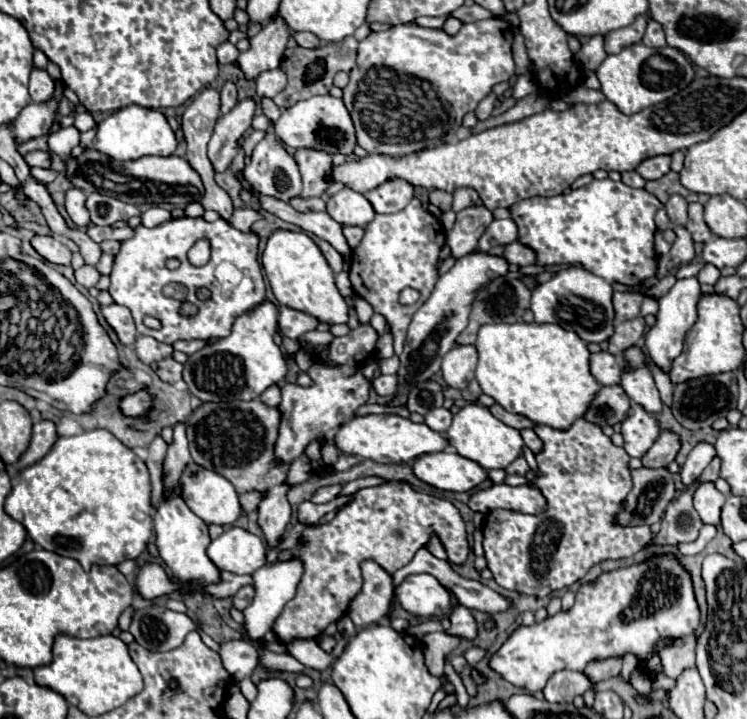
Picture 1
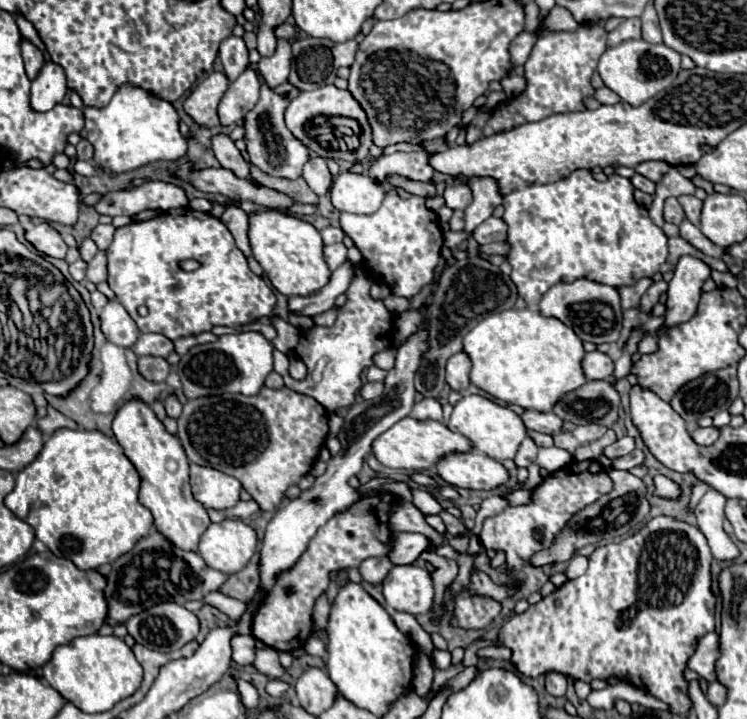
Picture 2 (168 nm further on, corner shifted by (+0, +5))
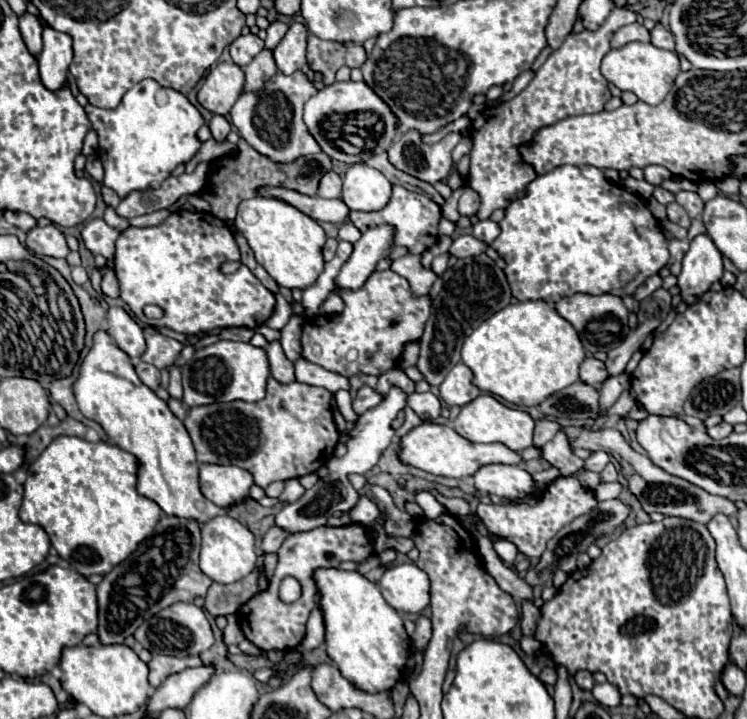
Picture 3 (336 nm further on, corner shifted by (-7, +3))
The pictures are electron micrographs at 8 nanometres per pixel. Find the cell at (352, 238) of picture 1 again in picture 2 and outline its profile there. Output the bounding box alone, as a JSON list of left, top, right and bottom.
[321,228,343,244]

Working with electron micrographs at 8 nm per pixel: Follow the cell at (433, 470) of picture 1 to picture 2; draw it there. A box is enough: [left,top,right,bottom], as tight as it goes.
[435,452,509,490]

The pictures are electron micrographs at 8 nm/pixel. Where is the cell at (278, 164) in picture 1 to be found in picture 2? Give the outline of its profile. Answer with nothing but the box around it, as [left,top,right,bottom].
[243,82,311,180]

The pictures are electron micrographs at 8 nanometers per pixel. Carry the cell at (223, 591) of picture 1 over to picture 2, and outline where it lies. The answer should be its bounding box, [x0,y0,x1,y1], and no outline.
[103,526,227,624]

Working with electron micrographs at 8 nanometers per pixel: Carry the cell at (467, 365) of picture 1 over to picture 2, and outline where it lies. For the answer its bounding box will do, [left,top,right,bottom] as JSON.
[445,352,471,392]

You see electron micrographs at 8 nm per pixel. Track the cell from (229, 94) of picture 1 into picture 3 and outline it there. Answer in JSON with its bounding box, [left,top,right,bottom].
[230,34,264,68]

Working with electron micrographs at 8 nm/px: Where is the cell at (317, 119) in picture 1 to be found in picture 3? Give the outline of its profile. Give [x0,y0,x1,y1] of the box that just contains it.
[304,80,398,164]

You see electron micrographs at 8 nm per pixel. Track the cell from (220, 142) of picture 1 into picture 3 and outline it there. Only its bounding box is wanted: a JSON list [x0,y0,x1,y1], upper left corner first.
[242,50,278,92]

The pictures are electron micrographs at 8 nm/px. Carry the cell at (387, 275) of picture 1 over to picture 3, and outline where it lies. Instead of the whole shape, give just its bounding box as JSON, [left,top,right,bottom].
[350,186,440,254]

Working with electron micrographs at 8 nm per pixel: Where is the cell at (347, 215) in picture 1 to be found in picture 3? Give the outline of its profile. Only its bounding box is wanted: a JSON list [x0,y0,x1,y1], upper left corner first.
[342,164,392,212]

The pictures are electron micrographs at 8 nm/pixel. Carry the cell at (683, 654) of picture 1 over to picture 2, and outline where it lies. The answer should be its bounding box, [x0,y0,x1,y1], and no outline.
[689,634,719,682]

